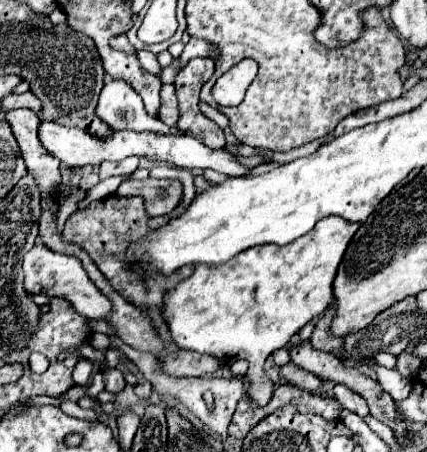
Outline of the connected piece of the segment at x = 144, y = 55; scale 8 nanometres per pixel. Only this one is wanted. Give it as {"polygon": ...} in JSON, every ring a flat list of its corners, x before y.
{"polygon":[[141,49,141,51,137,51,137,57,139,57,141,67,143,67,145,71,149,71,149,73,153,73,153,75,159,75,161,65,159,65,155,53,151,53,151,51,147,51,147,49]]}

